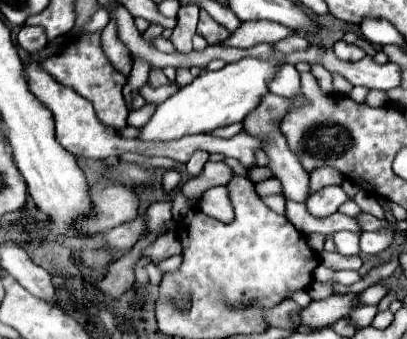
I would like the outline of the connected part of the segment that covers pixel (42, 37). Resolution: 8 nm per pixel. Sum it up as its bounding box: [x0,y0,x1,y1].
[16,25,48,53]

